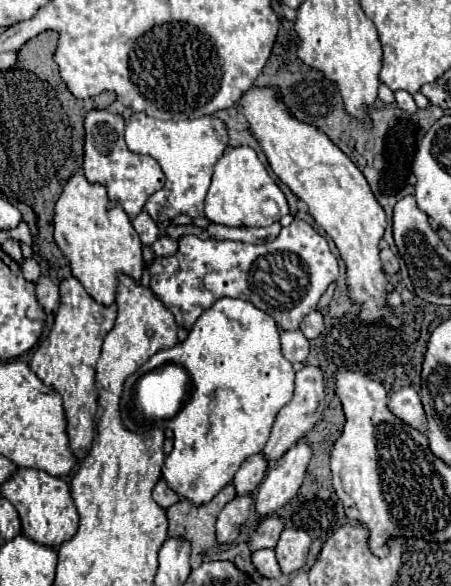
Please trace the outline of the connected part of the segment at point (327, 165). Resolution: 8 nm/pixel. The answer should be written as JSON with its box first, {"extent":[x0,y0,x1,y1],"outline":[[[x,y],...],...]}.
{"extent":[239,87,401,327],"outline":[[[251,87],[243,93],[239,105],[249,123],[249,133],[259,141],[273,173],[309,205],[309,215],[335,241],[339,255],[347,265],[349,297],[363,305],[361,319],[385,319],[387,325],[399,327],[401,321],[387,311],[385,295],[393,285],[387,281],[379,259],[379,241],[385,233],[387,219],[363,173],[321,129],[291,117],[291,111],[283,105],[275,87]]]}

